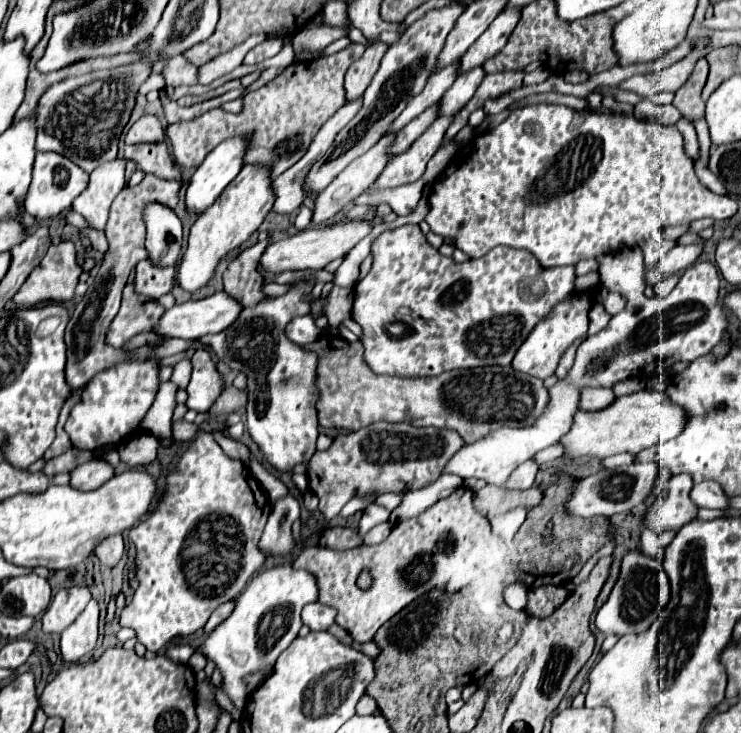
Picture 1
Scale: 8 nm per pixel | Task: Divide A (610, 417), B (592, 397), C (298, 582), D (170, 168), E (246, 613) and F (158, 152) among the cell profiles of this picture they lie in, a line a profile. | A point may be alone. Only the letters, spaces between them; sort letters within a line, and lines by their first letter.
A
B
C E
D F

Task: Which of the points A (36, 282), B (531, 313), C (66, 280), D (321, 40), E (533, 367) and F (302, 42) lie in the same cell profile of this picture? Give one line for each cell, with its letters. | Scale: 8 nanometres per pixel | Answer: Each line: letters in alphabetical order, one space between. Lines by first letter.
A C
B
D F
E

